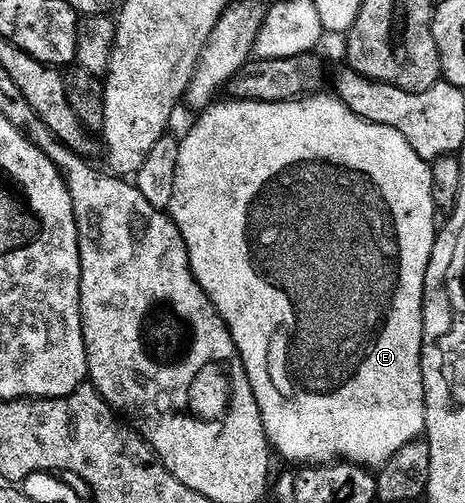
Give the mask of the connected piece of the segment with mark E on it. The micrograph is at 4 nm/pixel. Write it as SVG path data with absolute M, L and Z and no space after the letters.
M312 93L307 97L297 99L286 99L280 103L264 103L261 100L254 99L237 99L235 101L217 102L215 105L207 108L199 116L200 119L188 131L188 136L184 140L179 140L178 150L176 153L176 171L172 178L172 200L168 202L167 210L170 212L170 218L176 223L176 228L182 233L186 241L186 249L190 257L190 265L198 285L210 297L210 301L215 305L216 311L224 318L224 325L232 334L232 340L236 346L236 352L240 354L240 359L244 363L244 371L248 375L248 380L252 386L252 392L256 398L256 404L260 410L260 416L264 422L264 431L268 435L268 441L273 452L276 451L284 459L297 459L300 465L308 465L313 461L351 461L357 465L369 465L377 459L383 461L394 457L398 449L402 449L408 443L415 443L425 434L424 429L424 378L420 372L420 352L422 350L422 332L423 332L423 299L424 299L424 277L427 271L427 262L431 257L431 250L434 249L435 239L438 234L438 224L436 218L438 212L434 205L432 196L432 169L431 166L414 153L414 149L394 129L386 125L377 123L368 123L364 119L358 118L351 109L339 99L331 94Z

